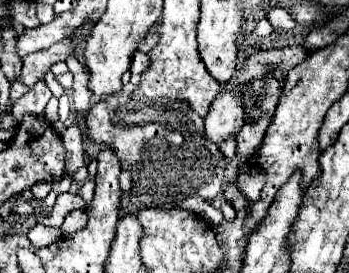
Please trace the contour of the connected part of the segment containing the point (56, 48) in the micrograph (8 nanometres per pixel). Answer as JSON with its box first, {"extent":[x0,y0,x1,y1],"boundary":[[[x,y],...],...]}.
{"extent":[17,23,93,87],"boundary":[[[85,23],[83,27],[79,27],[69,39],[55,43],[53,47],[45,49],[45,51],[37,51],[33,55],[23,57],[23,67],[21,67],[21,75],[17,77],[17,81],[25,83],[27,87],[33,87],[39,79],[45,77],[45,73],[51,69],[51,65],[55,65],[57,61],[65,61],[67,55],[75,55],[75,47],[79,47],[83,43],[83,35],[89,33],[89,29],[93,27],[93,23]]]}

